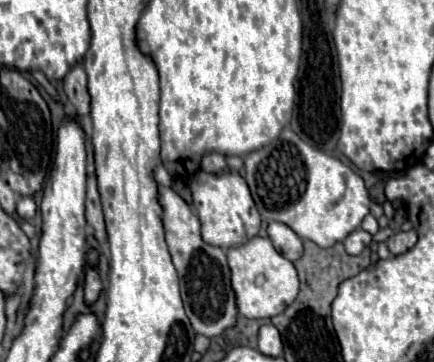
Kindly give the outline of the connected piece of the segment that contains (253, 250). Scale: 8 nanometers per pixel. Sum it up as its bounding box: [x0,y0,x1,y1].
[226,236,298,318]

